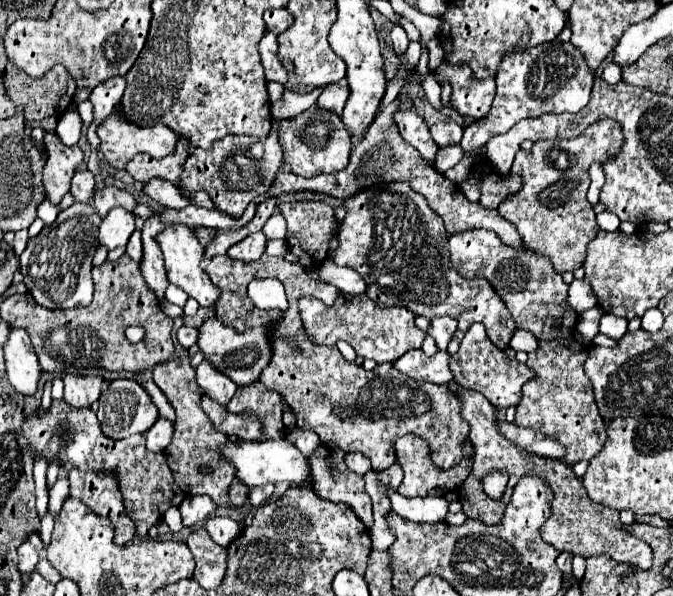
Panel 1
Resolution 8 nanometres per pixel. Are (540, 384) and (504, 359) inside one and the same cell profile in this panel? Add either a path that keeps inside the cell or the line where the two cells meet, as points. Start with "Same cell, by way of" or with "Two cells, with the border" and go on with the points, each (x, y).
Two cells, with the border (516, 407), (518, 407), (522, 399), (524, 384), (535, 376), (533, 370), (530, 370), (525, 364)

